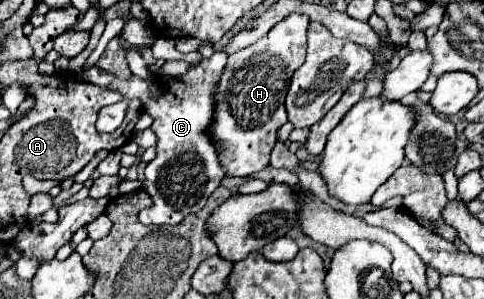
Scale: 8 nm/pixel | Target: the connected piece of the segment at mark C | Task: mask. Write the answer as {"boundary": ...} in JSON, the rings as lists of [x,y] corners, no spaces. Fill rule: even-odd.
{"boundary":[[[216,51],[210,59],[202,59],[198,65],[190,65],[186,75],[168,77],[164,81],[156,79],[156,85],[136,75],[122,81],[114,73],[98,69],[96,65],[82,73],[88,83],[110,87],[124,95],[124,99],[140,99],[146,105],[146,113],[154,119],[152,131],[158,137],[156,157],[146,165],[146,179],[142,183],[142,189],[152,197],[152,205],[138,213],[138,221],[142,225],[178,225],[188,213],[196,213],[204,207],[206,199],[224,177],[216,147],[206,133],[214,113],[216,81],[222,73],[222,67],[226,65],[226,57],[226,53]]]}

